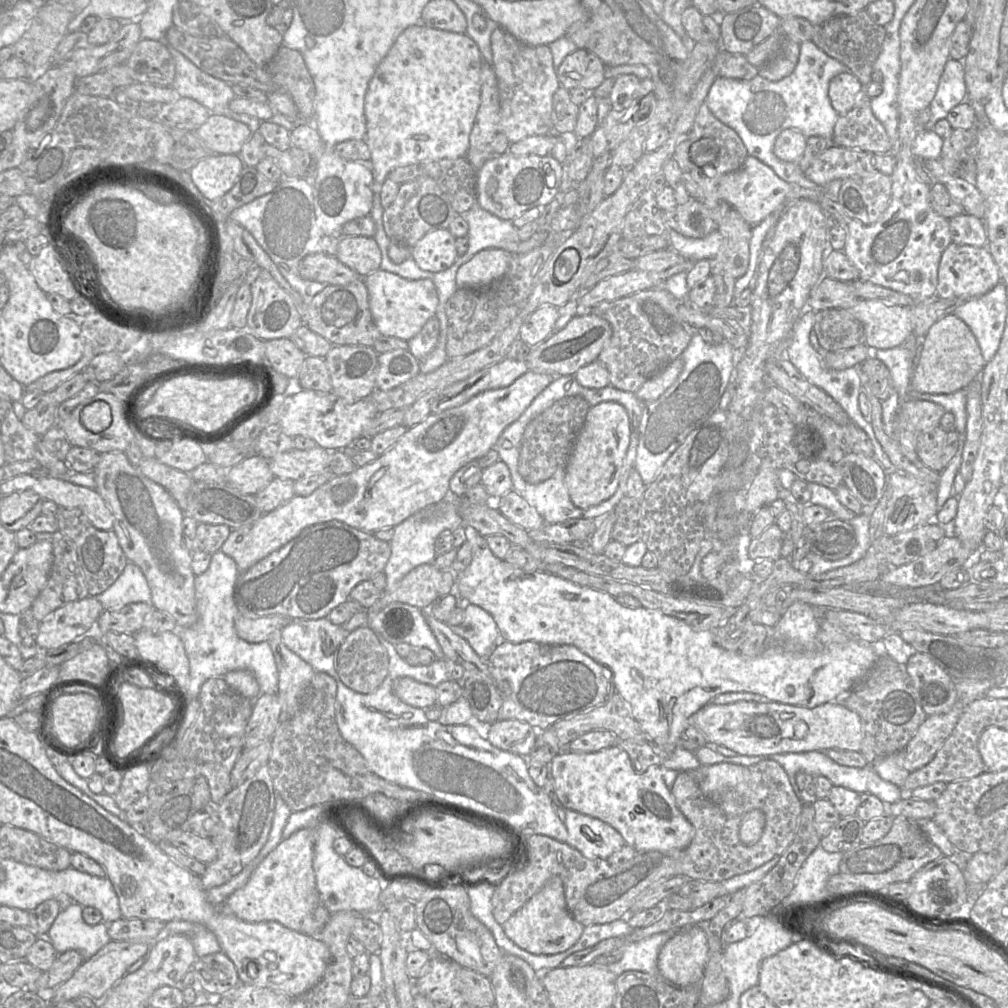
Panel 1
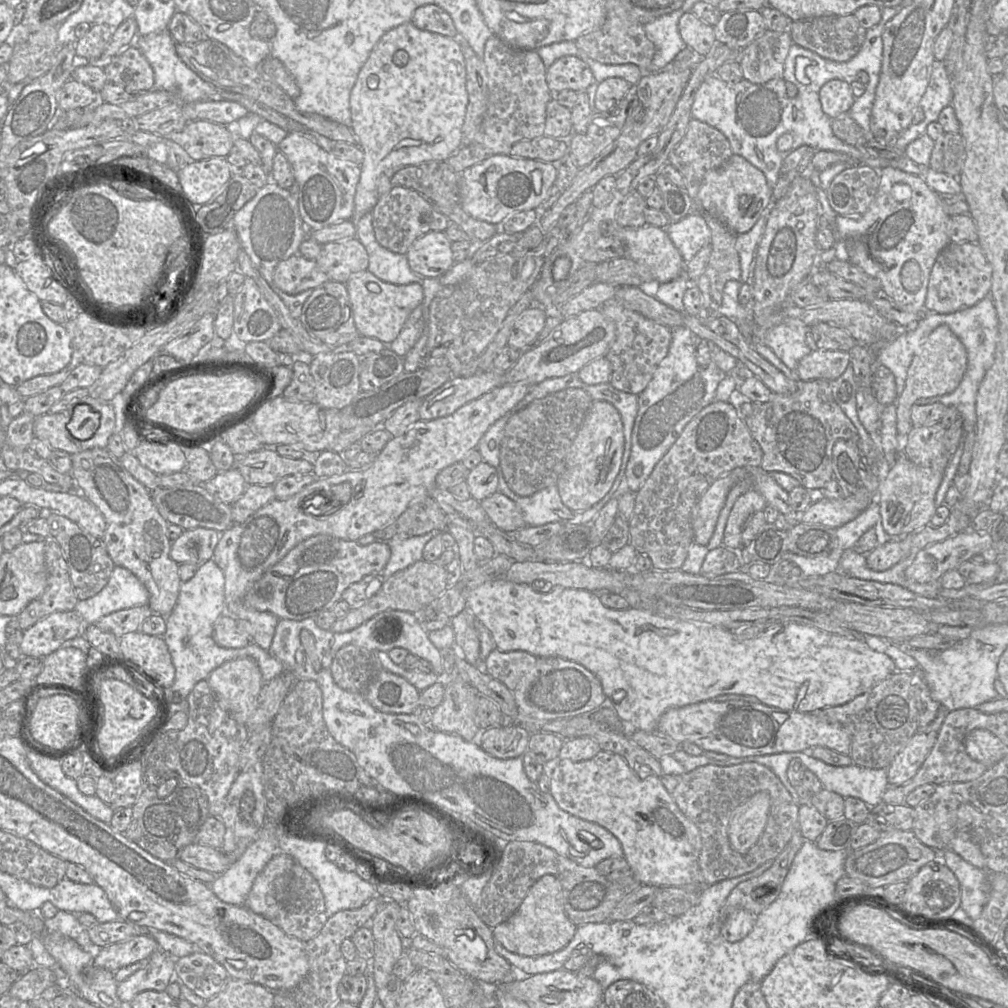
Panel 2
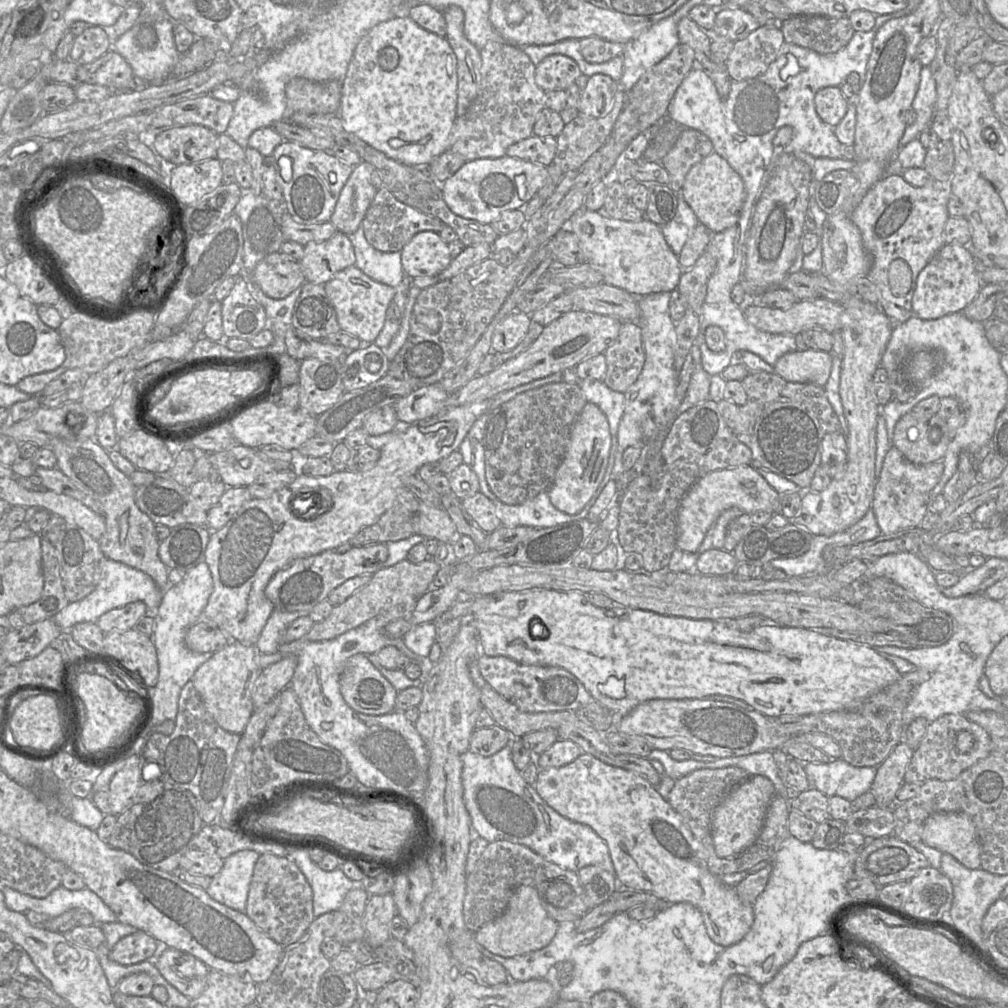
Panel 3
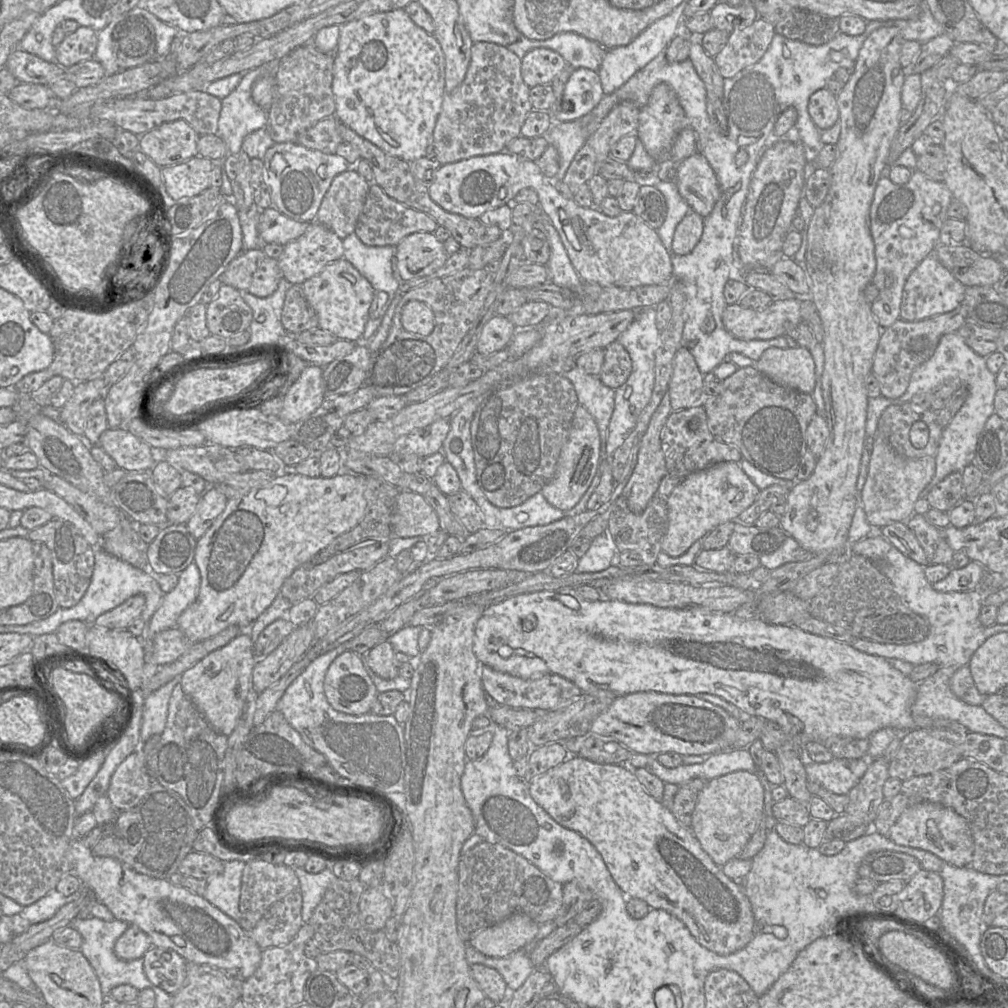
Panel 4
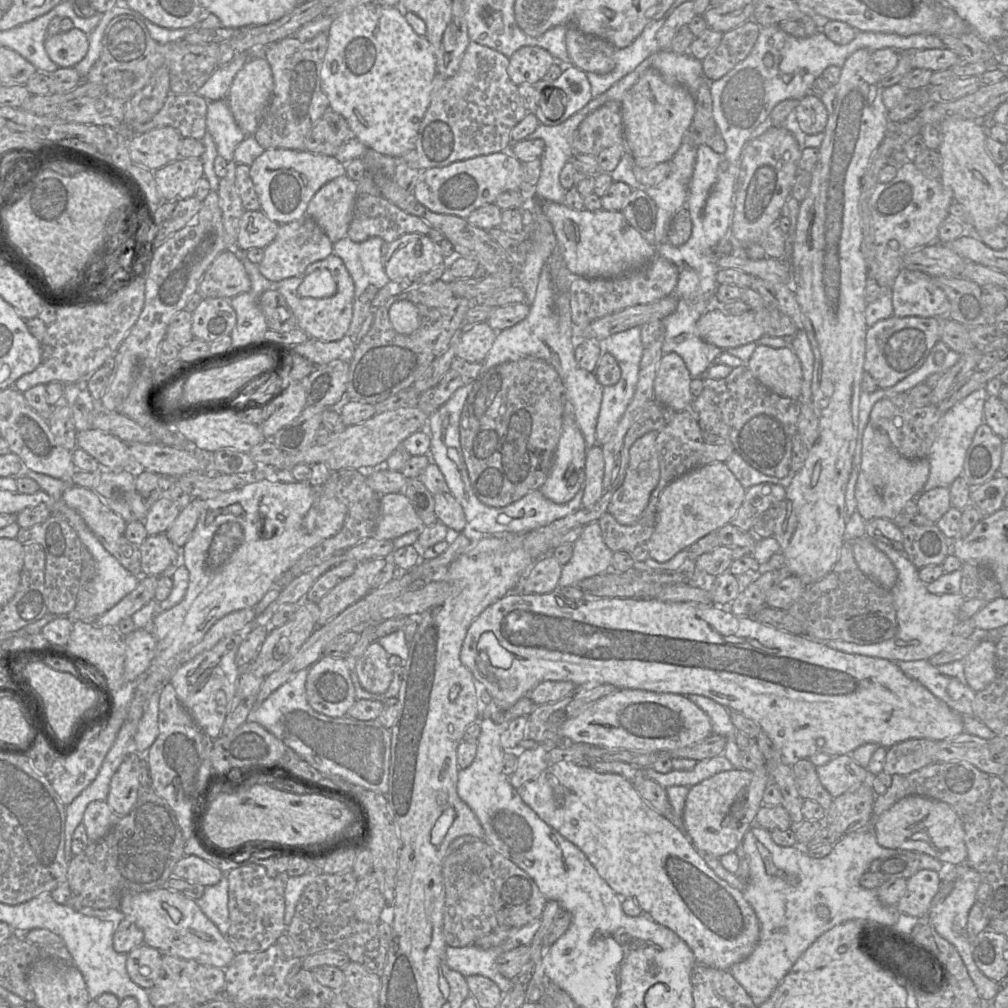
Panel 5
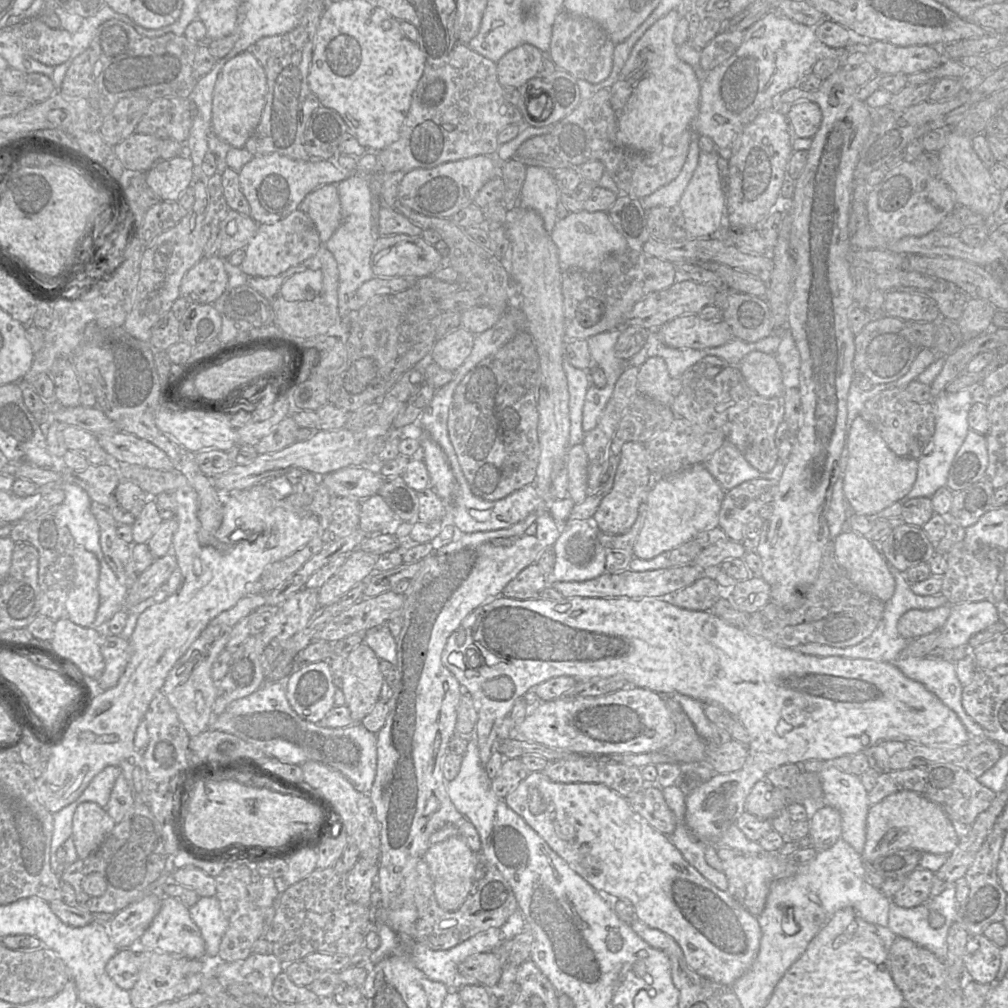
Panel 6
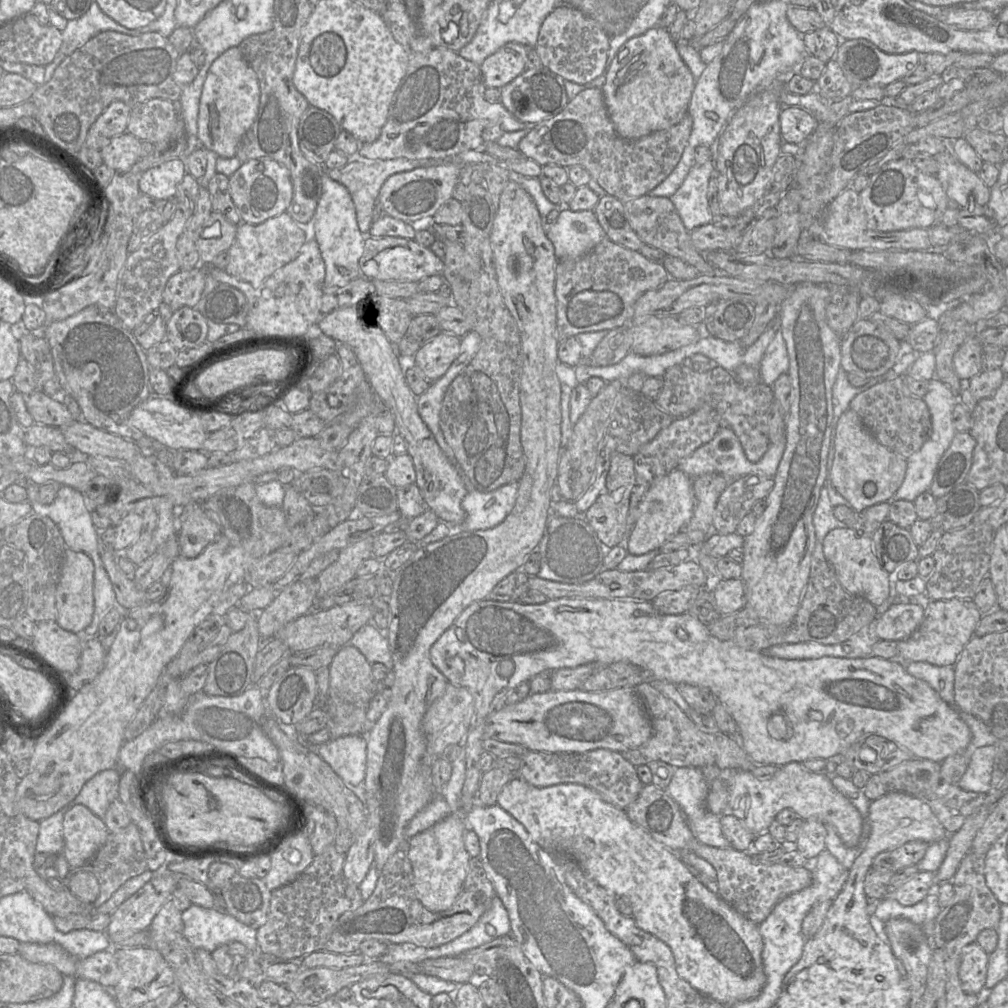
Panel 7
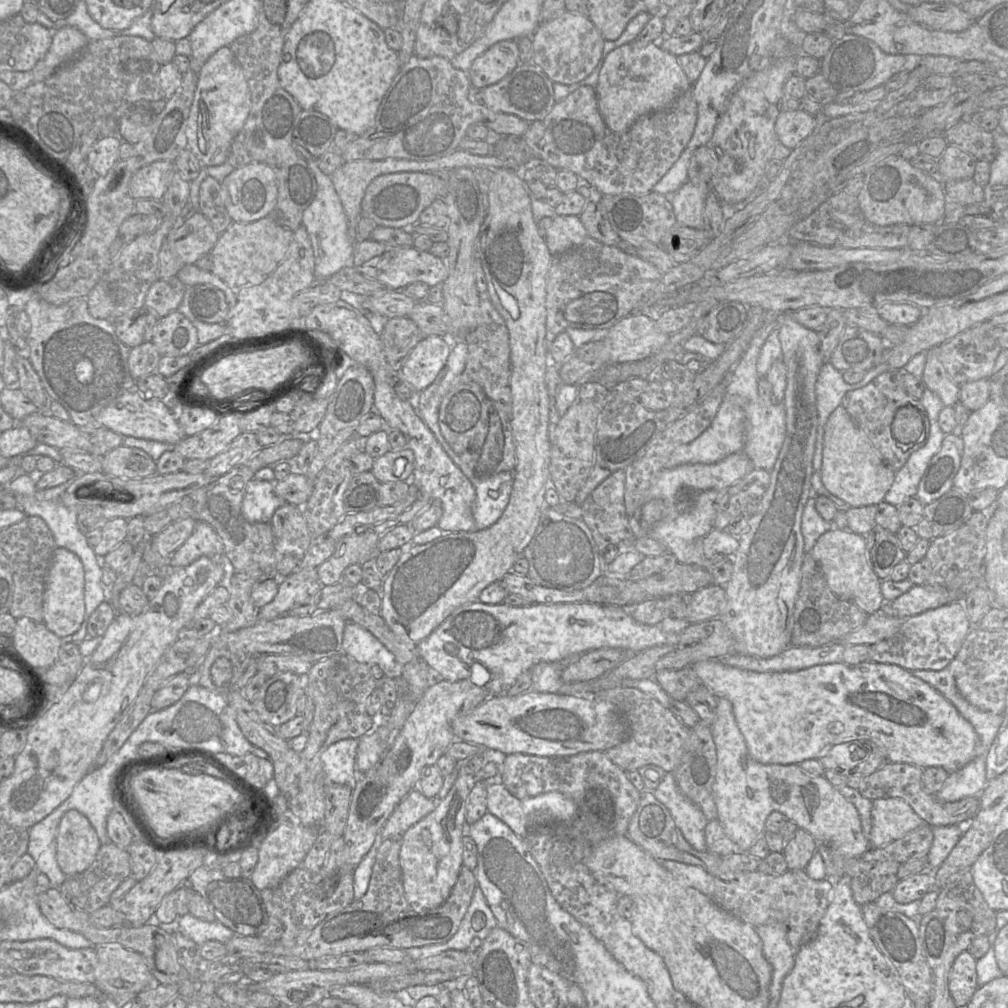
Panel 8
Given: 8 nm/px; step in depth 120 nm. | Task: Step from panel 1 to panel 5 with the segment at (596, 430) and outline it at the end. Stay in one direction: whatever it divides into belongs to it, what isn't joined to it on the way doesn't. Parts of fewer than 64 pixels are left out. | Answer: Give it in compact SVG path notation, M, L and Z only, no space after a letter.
M566 401L554 461L546 481L540 487L547 499L564 504L577 494L585 481L586 452L587 447L576 423L572 404Z

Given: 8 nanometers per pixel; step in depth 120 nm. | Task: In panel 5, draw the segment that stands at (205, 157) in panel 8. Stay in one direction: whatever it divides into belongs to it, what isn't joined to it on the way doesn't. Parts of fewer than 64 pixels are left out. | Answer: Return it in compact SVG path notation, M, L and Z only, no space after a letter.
M250 58L235 75L226 101L246 136L253 136L258 129L273 89L272 69L265 58Z

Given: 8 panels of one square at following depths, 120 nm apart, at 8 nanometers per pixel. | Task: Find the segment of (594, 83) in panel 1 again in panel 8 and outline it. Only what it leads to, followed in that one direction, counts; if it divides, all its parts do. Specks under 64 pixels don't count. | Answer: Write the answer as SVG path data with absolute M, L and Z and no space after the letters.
M502 40L473 61L468 76L472 86L483 89L502 80L519 64L519 48L516 41Z

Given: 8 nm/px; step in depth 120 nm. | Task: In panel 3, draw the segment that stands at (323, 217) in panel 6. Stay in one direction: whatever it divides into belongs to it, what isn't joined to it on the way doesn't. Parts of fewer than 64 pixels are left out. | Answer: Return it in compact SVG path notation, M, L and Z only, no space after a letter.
M365 161L353 168L330 218L330 222L339 232L350 235L362 225L377 191L371 182L371 173L374 169Z

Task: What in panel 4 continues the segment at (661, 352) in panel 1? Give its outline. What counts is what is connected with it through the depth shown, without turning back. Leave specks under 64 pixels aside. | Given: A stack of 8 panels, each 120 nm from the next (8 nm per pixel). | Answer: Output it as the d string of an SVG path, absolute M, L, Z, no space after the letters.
M617 341L604 350L599 379L605 386L615 390L627 381L632 371L632 362L626 349Z

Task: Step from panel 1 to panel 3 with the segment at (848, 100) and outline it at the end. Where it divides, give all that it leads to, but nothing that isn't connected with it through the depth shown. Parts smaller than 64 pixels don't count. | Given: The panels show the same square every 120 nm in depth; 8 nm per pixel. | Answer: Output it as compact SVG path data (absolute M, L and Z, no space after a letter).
M838 86L818 90L814 104L820 119L833 127L843 119L848 109L848 100Z

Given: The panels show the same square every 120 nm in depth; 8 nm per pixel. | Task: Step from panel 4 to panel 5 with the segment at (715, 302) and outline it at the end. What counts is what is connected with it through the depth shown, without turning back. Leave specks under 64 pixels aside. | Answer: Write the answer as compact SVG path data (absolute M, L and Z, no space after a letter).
M706 144L698 147L685 205L692 220L691 236L685 244L680 246L673 246L667 240L657 247L658 254L674 263L679 271L677 285L673 292L678 299L677 308L670 316L662 320L664 328L662 352L663 355L672 352L678 354L685 362L692 378L703 375L723 352L738 357L747 365L754 350L759 346L789 347L782 337L763 336L739 347L722 349L696 335L696 323L715 304L715 292L719 286L716 280L719 271L716 263L718 257L714 254L714 246L730 235L734 213L736 174L730 174L730 165L726 171L719 172L719 166L723 161L717 164L718 166L716 163L720 161L721 156L725 154L716 153Z

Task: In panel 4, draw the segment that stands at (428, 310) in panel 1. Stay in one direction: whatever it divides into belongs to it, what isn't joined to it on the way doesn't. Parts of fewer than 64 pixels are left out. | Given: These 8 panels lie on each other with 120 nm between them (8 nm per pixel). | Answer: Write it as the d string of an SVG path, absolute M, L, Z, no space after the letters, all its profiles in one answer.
M341 258L329 263L318 274L303 282L301 287L305 299L318 317L318 328L331 332L338 340L354 342L362 337L375 289L349 261Z

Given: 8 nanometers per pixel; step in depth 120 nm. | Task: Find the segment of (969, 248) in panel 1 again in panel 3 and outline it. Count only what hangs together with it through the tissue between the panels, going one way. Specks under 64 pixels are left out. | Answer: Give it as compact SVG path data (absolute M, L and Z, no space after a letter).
M944 244L918 274L912 297L913 316L924 320L936 320L962 312L976 298L983 285L971 249L960 244Z

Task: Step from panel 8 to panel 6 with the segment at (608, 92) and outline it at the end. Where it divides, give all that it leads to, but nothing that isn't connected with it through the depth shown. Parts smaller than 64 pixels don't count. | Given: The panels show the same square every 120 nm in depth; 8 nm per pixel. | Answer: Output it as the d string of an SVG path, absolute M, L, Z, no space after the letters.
M676 9L655 22L634 45L616 82L610 87L610 103L617 123L618 141L634 151L660 152L671 141L677 141L681 134L692 126L700 103L700 84L693 68L677 55L673 41L674 31L681 17Z

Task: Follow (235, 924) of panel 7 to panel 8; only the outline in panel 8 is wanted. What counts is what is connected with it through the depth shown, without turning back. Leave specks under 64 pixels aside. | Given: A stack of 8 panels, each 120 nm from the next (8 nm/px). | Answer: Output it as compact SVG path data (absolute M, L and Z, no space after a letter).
M190 913L179 917L175 923L175 928L198 945L209 940L226 943L236 935L217 920L207 922L192 916Z

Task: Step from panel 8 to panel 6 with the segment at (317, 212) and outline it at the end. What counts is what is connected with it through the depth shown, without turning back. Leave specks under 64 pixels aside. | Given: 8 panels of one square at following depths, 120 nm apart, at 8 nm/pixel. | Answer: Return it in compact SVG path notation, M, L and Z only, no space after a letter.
M368 150L357 161L357 171L348 179L337 184L341 204L342 222L333 235L323 245L330 251L338 265L339 286L338 303L341 319L349 320L353 314L348 309L348 301L356 290L366 281L377 277L371 267L371 253L378 235L377 224L372 218L372 192L369 187L369 175L382 171L376 151Z

